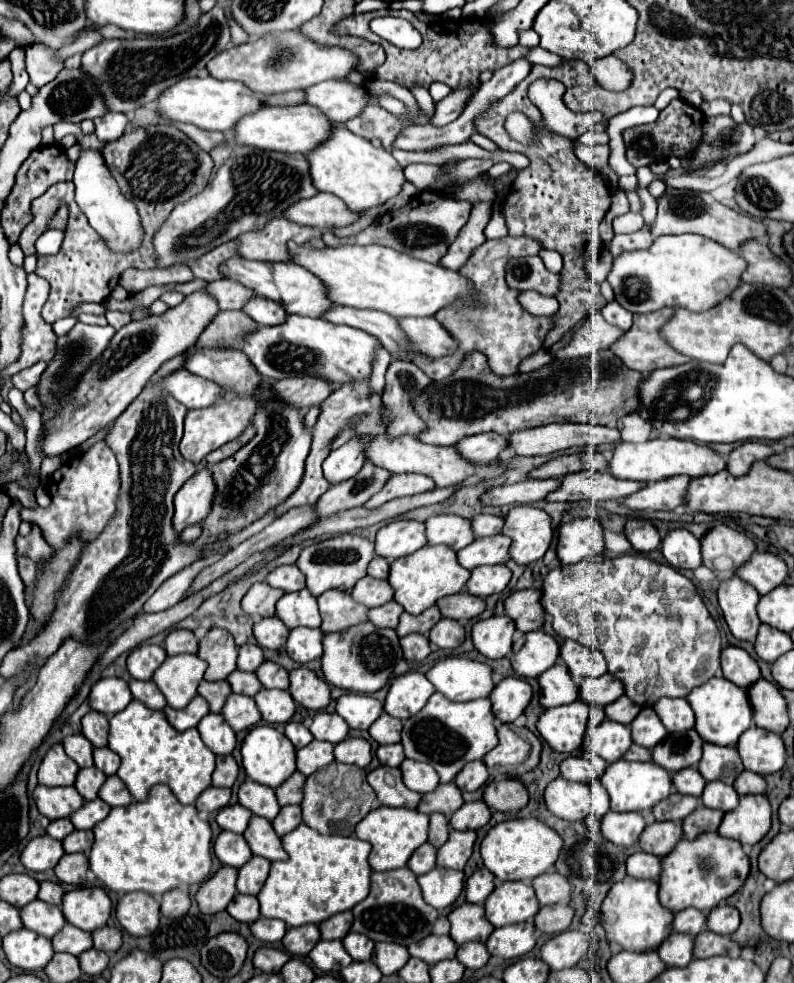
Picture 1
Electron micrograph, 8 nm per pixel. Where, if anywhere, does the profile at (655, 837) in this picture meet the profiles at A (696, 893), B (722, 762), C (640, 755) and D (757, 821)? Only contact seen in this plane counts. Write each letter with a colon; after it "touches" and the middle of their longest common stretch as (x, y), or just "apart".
A: touches (672, 848)
B: apart
C: apart
D: apart

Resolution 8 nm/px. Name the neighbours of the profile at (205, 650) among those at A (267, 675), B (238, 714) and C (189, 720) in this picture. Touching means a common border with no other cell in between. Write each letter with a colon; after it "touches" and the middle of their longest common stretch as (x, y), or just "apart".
A: apart
B: apart
C: apart

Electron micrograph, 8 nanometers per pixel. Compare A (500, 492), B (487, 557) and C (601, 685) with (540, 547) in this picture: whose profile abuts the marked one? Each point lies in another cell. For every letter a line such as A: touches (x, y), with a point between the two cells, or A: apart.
A: touches (522, 504)
B: touches (510, 543)
C: apart

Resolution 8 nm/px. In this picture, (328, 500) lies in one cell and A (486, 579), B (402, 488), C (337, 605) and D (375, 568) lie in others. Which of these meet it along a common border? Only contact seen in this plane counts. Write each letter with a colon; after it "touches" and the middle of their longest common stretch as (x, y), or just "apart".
A: apart
B: touches (379, 489)
C: apart
D: apart

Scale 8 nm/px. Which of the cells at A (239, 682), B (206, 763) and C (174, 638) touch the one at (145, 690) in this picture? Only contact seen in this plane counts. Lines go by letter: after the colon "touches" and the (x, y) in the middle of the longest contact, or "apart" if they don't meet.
A: apart
B: touches (147, 705)
C: apart

